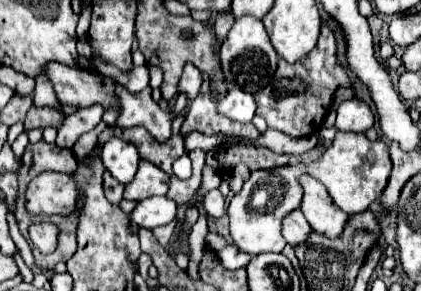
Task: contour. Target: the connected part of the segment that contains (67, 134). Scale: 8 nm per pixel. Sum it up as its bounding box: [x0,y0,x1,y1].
[55,103,103,149]

